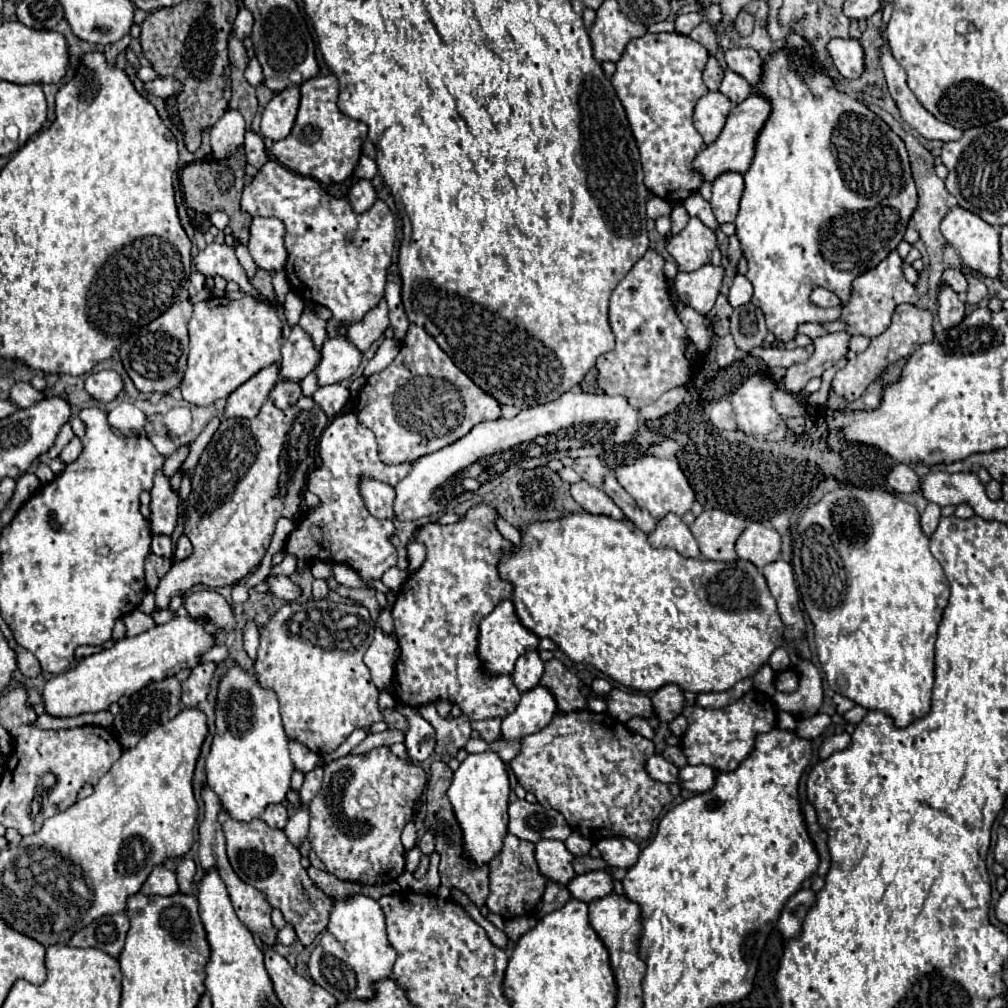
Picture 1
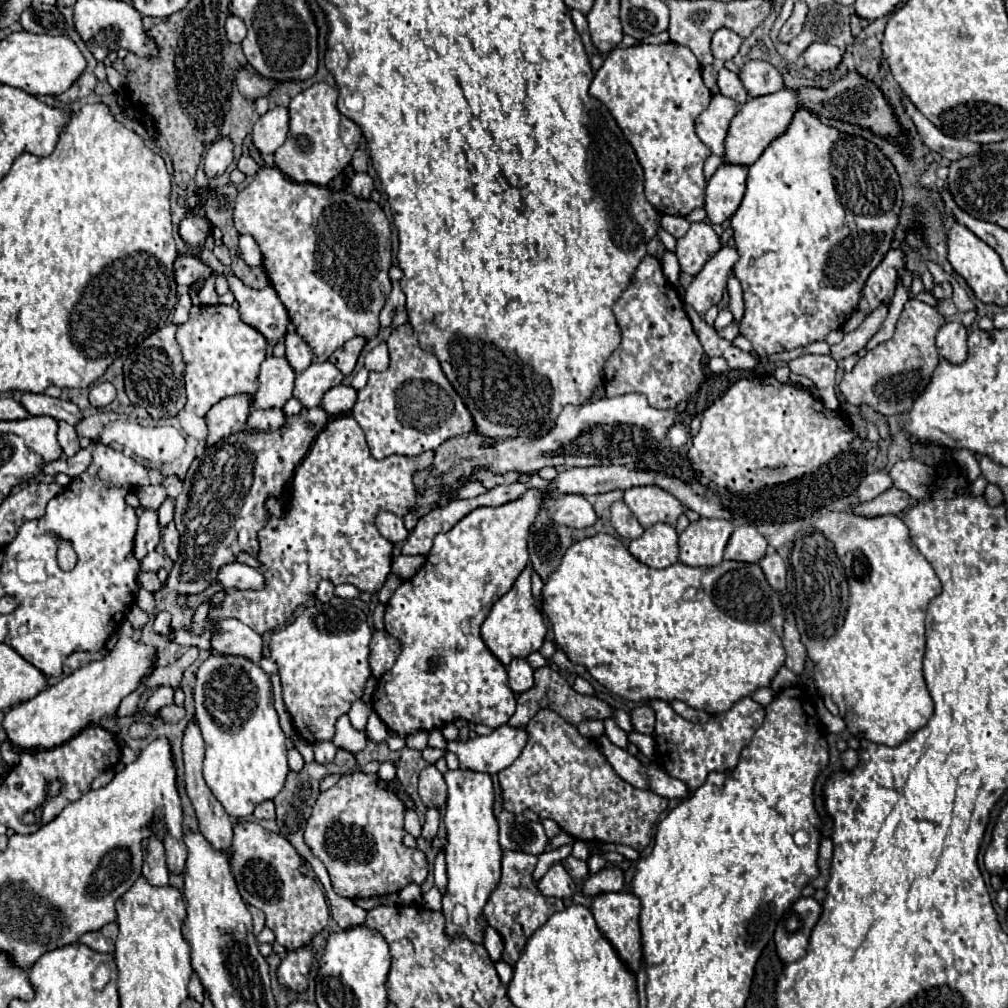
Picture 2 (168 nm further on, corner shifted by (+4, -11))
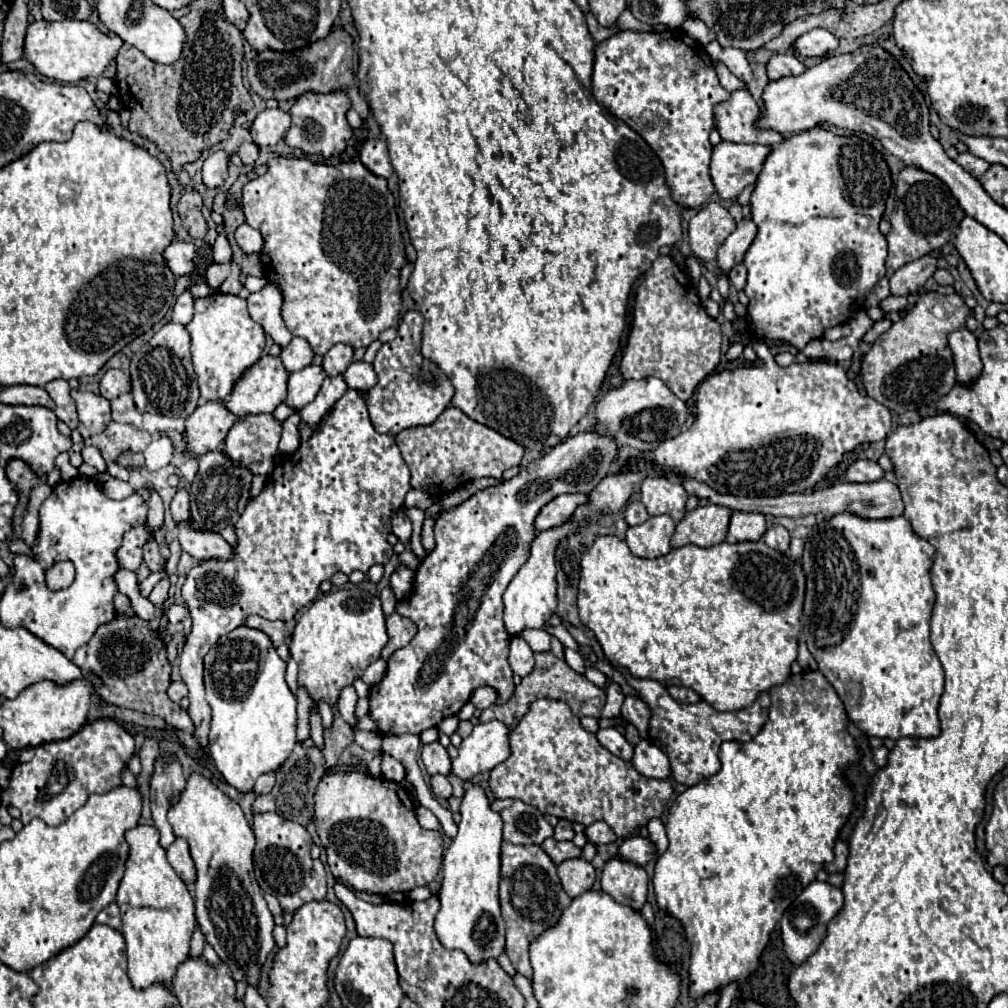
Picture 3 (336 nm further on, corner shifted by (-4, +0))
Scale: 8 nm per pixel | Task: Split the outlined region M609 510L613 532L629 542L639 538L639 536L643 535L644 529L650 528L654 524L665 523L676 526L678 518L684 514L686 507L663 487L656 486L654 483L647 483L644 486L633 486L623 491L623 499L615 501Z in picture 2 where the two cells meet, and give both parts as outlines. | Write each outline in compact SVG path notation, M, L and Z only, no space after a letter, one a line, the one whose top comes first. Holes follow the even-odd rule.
M654 483L633 486L623 491L623 501L633 511L643 529L658 523L676 526L678 518L686 510L678 498Z
M623 499L615 501L609 510L611 513L611 528L613 532L619 534L623 540L629 542L643 535L643 526L639 524L633 511L629 509Z

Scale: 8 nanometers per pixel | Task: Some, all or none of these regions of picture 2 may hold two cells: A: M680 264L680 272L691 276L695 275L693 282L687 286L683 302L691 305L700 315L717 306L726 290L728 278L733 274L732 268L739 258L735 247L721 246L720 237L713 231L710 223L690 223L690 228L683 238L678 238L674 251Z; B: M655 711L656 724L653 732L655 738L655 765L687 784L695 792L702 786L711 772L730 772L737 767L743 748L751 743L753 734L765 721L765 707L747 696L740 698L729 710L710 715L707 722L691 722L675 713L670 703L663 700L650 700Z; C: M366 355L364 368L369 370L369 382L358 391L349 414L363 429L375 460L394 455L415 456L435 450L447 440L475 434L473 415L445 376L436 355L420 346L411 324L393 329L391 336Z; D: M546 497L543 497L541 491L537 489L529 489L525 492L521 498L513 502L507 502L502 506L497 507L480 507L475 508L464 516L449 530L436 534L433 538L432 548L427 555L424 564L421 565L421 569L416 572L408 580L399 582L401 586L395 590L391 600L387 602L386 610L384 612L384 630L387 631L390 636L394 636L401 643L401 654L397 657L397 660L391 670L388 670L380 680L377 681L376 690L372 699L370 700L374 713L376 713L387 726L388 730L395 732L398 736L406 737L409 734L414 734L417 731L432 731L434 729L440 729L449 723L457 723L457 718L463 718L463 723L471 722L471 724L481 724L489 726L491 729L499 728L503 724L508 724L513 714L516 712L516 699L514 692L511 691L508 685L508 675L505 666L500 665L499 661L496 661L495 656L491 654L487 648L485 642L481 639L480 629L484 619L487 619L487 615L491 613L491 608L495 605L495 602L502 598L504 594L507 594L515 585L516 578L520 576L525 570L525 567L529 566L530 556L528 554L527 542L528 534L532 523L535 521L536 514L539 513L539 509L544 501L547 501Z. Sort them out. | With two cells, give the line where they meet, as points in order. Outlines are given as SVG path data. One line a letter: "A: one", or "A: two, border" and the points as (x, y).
A: two, border (721, 248), (702, 266), (696, 275)
B: one
C: two, border (385, 340), (389, 352), (389, 363), (382, 371), (369, 372)
D: one

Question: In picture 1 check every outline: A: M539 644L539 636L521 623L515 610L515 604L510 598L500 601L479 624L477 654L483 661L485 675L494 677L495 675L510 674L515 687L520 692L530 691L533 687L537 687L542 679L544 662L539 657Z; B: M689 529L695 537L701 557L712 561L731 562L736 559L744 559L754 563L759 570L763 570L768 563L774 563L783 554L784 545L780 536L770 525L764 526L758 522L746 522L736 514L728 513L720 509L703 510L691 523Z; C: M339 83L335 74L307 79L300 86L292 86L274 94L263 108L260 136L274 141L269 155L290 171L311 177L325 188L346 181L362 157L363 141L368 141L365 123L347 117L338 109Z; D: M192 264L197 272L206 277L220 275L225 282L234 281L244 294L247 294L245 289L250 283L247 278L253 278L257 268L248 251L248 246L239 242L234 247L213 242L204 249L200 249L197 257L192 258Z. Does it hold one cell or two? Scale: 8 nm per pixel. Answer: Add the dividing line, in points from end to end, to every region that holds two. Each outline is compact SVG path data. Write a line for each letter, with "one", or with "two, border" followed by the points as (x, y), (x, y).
A: two, border (537, 650), (528, 650), (523, 653), (515, 661), (511, 674)
B: two, border (748, 522), (734, 542), (734, 550), (738, 557)
C: two, border (298, 86), (300, 99), (294, 122), (290, 131), (283, 138), (274, 141)
D: two, border (234, 247), (235, 256), (248, 277)

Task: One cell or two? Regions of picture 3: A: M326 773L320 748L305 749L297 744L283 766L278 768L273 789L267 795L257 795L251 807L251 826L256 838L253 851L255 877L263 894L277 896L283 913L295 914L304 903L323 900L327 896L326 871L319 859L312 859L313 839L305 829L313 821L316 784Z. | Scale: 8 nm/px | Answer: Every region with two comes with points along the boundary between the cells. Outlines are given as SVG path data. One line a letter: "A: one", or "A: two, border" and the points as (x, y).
A: two, border (253, 814), (273, 811), (304, 826)

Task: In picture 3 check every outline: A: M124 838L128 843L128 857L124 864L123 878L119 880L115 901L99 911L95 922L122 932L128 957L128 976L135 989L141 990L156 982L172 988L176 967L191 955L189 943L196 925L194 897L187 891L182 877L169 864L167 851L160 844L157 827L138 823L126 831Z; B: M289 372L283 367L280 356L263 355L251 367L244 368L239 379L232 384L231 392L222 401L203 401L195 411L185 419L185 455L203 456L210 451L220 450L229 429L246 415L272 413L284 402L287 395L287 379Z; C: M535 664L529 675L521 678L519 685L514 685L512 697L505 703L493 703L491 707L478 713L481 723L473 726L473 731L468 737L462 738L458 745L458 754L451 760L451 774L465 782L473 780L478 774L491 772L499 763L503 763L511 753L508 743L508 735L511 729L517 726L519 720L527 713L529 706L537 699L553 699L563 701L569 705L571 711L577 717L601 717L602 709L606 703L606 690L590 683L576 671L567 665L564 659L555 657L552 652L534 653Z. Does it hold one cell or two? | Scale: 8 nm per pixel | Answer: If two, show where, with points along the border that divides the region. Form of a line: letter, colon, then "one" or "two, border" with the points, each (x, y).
A: two, border (114, 901), (118, 906), (122, 931)
B: two, border (221, 401), (223, 406), (237, 420)
C: two, border (481, 723), (496, 719), (504, 722), (511, 728)

